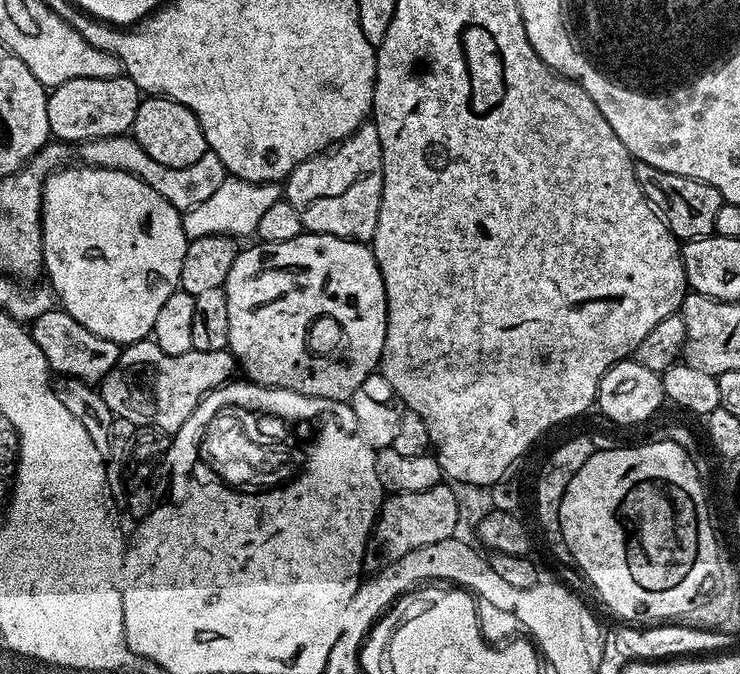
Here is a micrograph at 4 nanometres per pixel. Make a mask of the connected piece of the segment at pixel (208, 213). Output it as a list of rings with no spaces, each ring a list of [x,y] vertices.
[[[228,176],[222,182],[222,186],[214,190],[211,198],[206,198],[206,202],[201,202],[199,206],[183,213],[182,230],[189,241],[207,236],[251,237],[262,214],[266,214],[266,210],[270,210],[270,206],[274,206],[274,202],[281,199],[282,188],[279,183],[255,184],[249,180],[240,180],[236,176]]]

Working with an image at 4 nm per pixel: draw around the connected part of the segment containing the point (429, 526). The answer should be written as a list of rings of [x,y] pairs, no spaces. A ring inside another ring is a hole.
[[[441,482],[438,486],[430,486],[430,490],[391,493],[376,513],[376,522],[372,525],[372,535],[364,553],[364,568],[375,574],[384,565],[398,562],[398,558],[410,554],[410,550],[430,546],[430,542],[453,539],[460,524],[460,500],[451,487],[455,488],[451,483]]]

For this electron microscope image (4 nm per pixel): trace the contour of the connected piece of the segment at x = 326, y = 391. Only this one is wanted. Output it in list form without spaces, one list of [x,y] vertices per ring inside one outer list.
[[[303,231],[299,236],[286,242],[256,242],[253,248],[237,251],[234,266],[230,266],[230,274],[224,283],[226,294],[226,310],[230,310],[230,338],[228,348],[237,361],[244,363],[247,374],[259,384],[269,384],[271,388],[289,388],[307,396],[321,396],[327,400],[351,401],[354,390],[366,382],[366,378],[381,367],[385,359],[384,343],[386,342],[386,326],[388,325],[388,303],[386,290],[382,282],[382,274],[376,265],[371,247],[358,240],[343,240],[330,234]]]

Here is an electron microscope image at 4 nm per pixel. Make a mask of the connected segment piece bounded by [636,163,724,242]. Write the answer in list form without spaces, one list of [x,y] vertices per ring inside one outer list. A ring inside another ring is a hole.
[[[636,164],[636,177],[642,194],[656,213],[664,220],[665,226],[675,234],[677,240],[697,240],[703,236],[711,236],[716,231],[718,210],[724,199],[714,186],[706,182],[698,182],[694,178],[686,178],[682,174],[670,174],[666,170],[658,170],[649,164]]]

